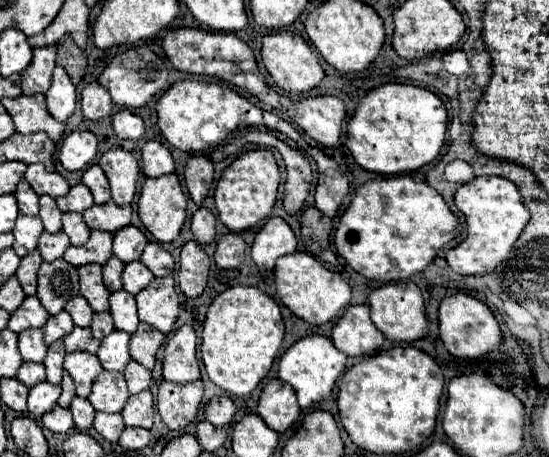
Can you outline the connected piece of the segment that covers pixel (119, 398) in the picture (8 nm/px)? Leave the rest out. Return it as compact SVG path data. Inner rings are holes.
M102 370L92 384L92 392L90 392L88 400L94 406L94 410L114 414L124 408L128 396L130 394L128 394L124 376L120 372Z

